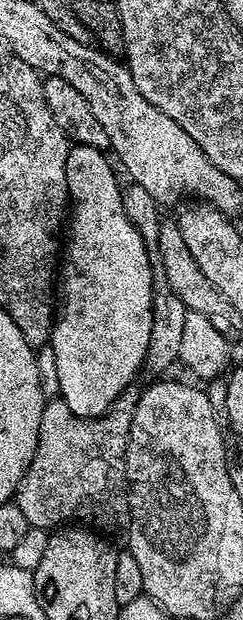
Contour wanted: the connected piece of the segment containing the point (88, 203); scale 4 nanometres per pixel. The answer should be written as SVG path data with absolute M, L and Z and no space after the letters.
M74 144L67 155L67 187L69 188L70 202L73 204L71 209L73 226L70 229L68 226L67 240L63 245L64 264L59 269L59 312L53 322L51 344L55 351L55 367L59 367L60 400L65 401L67 407L71 407L71 411L76 417L102 417L112 409L117 396L134 384L133 380L136 379L137 372L142 372L145 364L145 348L149 345L151 339L151 323L153 322L153 287L155 284L153 269L155 273L155 265L154 262L153 265L149 262L151 250L145 246L145 241L136 225L131 223L131 219L127 219L127 211L123 211L123 199L121 198L123 185L122 182L117 182L118 170L115 168L114 162L108 156L105 158L105 156L106 154L100 149L79 144Z

